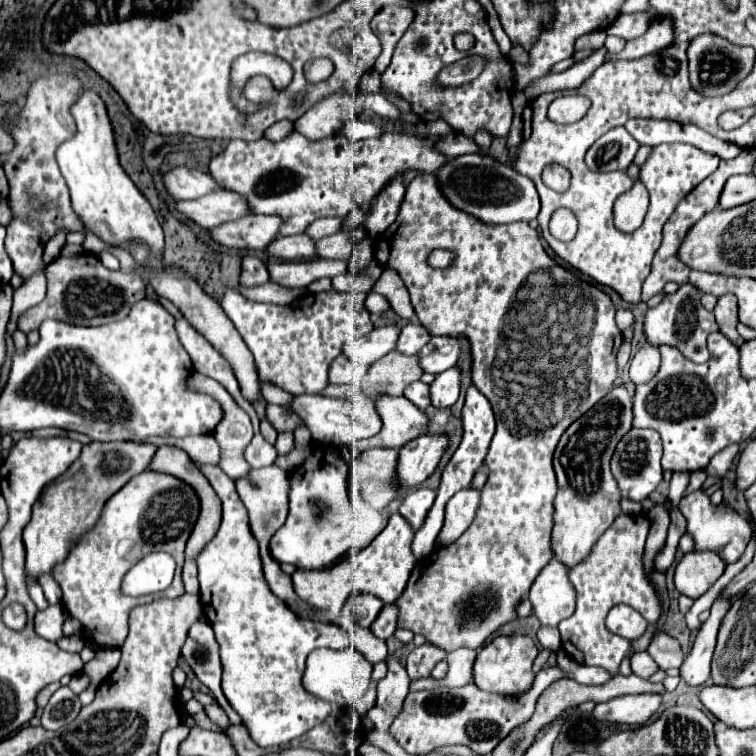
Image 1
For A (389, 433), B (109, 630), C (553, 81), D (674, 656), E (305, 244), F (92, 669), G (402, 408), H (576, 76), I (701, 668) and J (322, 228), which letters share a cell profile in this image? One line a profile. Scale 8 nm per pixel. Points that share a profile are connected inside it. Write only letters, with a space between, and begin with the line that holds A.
A G
B
C H
D
E
F
I
J

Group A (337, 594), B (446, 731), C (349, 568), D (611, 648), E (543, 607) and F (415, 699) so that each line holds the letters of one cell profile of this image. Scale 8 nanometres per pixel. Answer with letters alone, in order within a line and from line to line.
A C
B F
D
E

